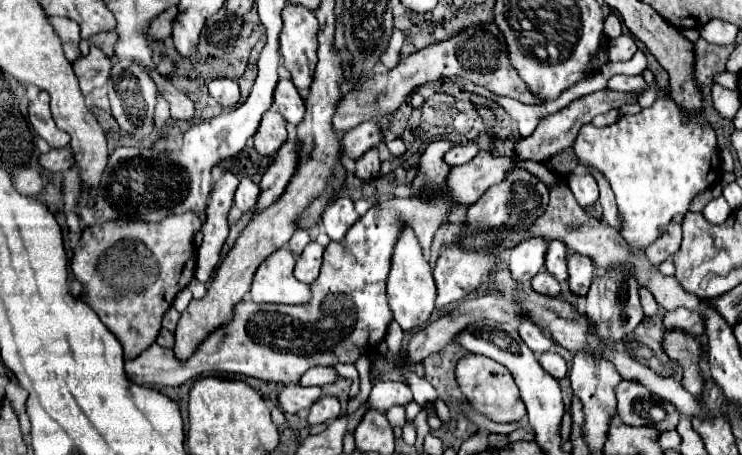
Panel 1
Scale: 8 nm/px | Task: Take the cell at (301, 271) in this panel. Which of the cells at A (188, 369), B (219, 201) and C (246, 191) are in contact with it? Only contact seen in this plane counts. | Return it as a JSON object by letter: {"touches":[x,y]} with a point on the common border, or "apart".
{"A":{"touches":[320,267]},"B":"apart","C":"apart"}

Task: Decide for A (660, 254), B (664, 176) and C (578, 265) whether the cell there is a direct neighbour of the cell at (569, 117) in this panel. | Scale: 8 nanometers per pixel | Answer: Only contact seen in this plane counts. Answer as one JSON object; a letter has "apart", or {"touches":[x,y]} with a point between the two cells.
{"A":"apart","B":{"touches":[579,131]},"C":"apart"}

